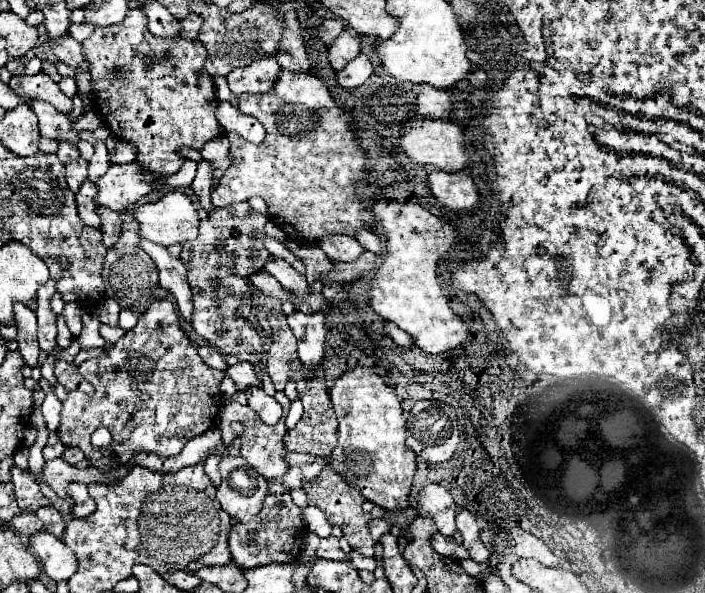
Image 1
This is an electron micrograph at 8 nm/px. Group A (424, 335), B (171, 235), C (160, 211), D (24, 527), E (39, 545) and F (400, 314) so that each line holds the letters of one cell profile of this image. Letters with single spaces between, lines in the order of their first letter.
A F
B C
D
E

